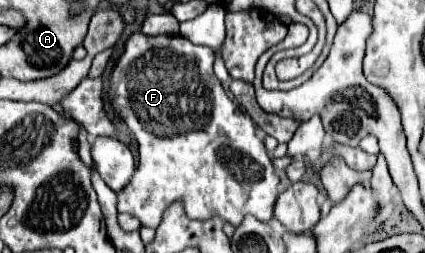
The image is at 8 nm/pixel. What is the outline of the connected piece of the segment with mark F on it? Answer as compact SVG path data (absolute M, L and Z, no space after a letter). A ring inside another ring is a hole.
M135 33L127 39L125 51L111 73L109 97L139 143L139 165L127 189L117 195L117 209L121 213L131 213L141 225L157 229L163 221L163 213L179 201L189 219L207 221L213 215L219 215L235 227L239 227L247 215L257 217L261 223L271 221L279 177L263 139L257 137L255 123L249 115L239 111L237 103L229 99L221 81L215 77L213 51L209 47L193 45L181 35L147 37Z

